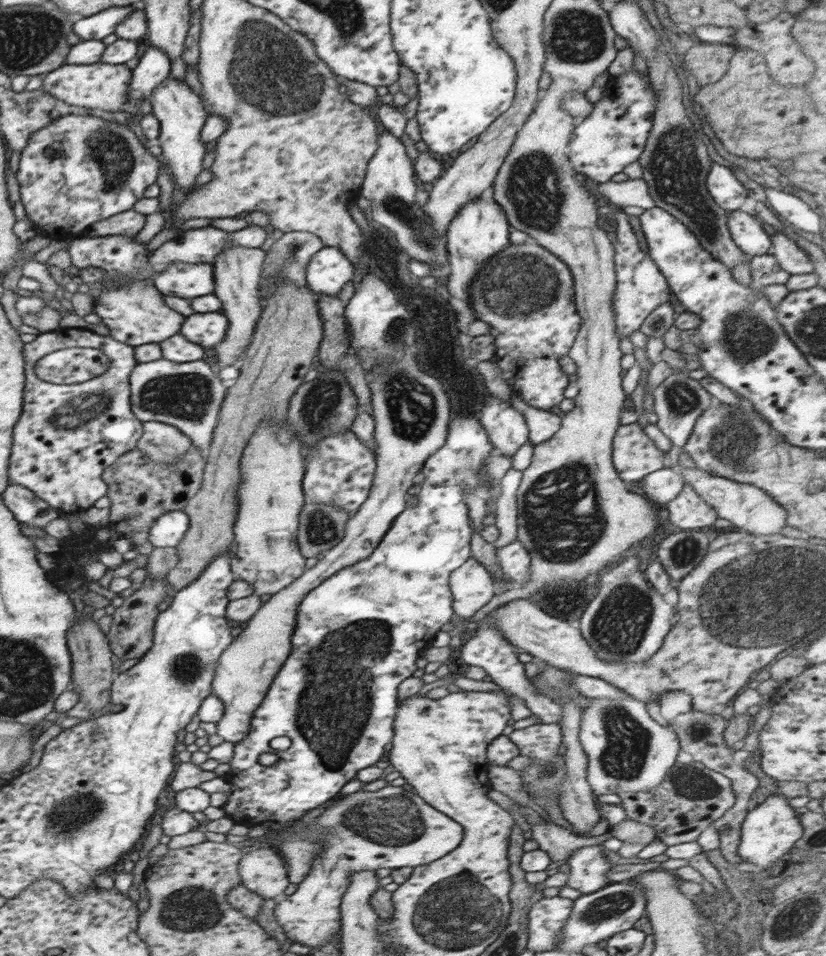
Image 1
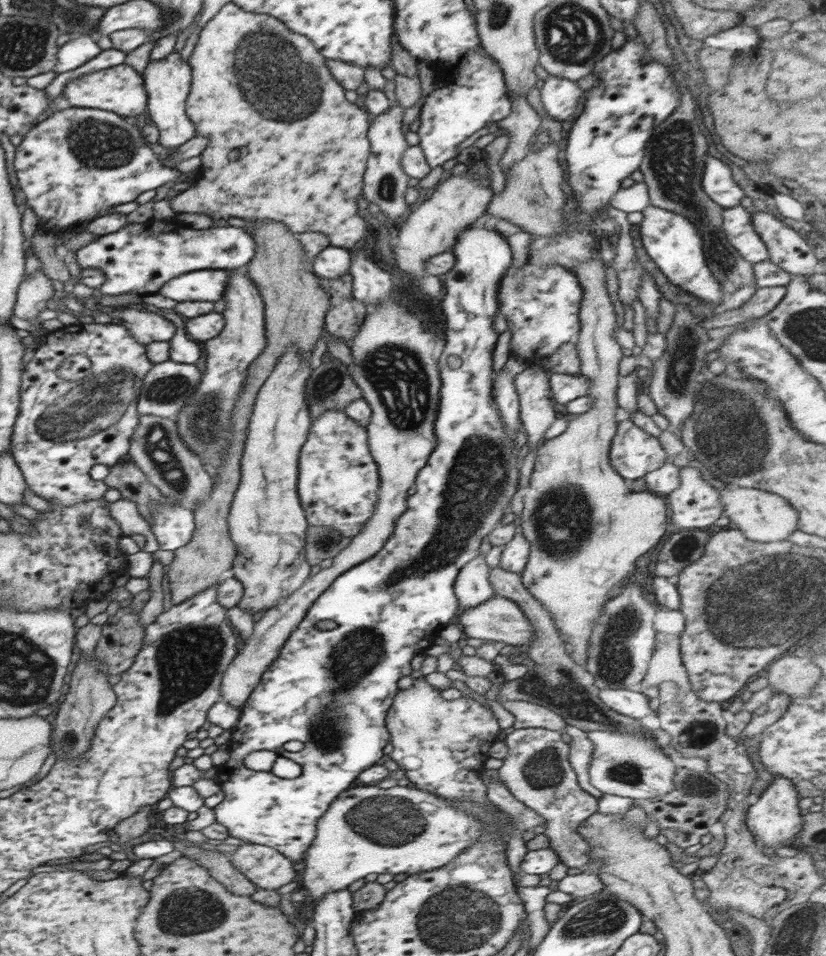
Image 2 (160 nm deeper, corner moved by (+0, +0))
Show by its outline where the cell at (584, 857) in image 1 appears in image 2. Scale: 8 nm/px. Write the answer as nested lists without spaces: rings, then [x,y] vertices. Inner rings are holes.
[[[518,728],[509,732],[503,740],[508,754],[498,768],[500,780],[512,796],[535,810],[545,820],[545,834],[551,848],[566,867],[582,868],[591,862],[591,846],[577,831],[579,824],[596,814],[599,799],[590,795],[580,785],[577,774],[567,760],[569,745],[561,739],[561,732],[548,728]]]

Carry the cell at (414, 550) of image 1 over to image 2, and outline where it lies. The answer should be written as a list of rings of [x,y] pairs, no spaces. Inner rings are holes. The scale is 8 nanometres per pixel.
[[[472,224],[458,235],[457,241],[450,251],[455,254],[455,263],[445,273],[443,286],[446,288],[446,294],[441,299],[442,312],[446,315],[446,336],[444,342],[441,343],[438,354],[438,367],[442,387],[440,387],[440,410],[438,410],[438,418],[436,418],[435,422],[436,448],[430,454],[426,466],[417,474],[414,483],[416,492],[408,495],[406,510],[396,520],[396,528],[394,528],[393,536],[387,539],[382,545],[382,548],[372,558],[368,558],[367,561],[361,562],[359,565],[353,566],[350,570],[342,573],[314,601],[314,604],[308,609],[302,622],[300,622],[283,644],[283,648],[280,649],[276,660],[272,662],[272,666],[264,671],[260,682],[255,686],[247,702],[244,703],[238,722],[232,728],[228,748],[230,750],[230,758],[216,768],[216,780],[221,785],[221,790],[225,794],[224,800],[213,808],[216,822],[222,824],[222,826],[226,826],[229,836],[239,838],[244,843],[251,842],[252,844],[272,847],[278,850],[278,852],[281,852],[286,858],[289,858],[293,864],[300,864],[307,857],[308,849],[316,836],[317,821],[328,810],[330,802],[334,802],[336,796],[342,790],[350,788],[352,782],[360,776],[361,772],[364,772],[370,766],[374,766],[384,756],[382,750],[388,744],[388,729],[386,728],[384,718],[386,718],[386,714],[392,706],[393,698],[400,690],[397,685],[398,680],[402,677],[410,676],[412,673],[410,664],[412,657],[416,656],[416,654],[424,653],[426,649],[430,648],[433,645],[434,637],[438,636],[441,630],[448,625],[448,620],[452,620],[452,617],[456,614],[459,602],[454,592],[454,585],[459,570],[468,561],[479,555],[478,548],[480,548],[482,540],[486,536],[488,537],[488,534],[492,530],[500,526],[499,524],[504,516],[504,512],[506,512],[506,508],[510,506],[512,497],[516,494],[518,478],[520,476],[519,469],[521,468],[522,462],[517,462],[519,454],[514,450],[514,442],[506,434],[504,424],[500,422],[498,410],[496,410],[496,405],[494,405],[494,400],[492,400],[493,374],[495,374],[493,369],[493,352],[497,340],[500,338],[492,322],[494,322],[494,318],[499,312],[498,287],[500,280],[504,278],[507,268],[512,264],[511,248],[507,239],[500,236],[498,230],[492,229],[487,225],[483,228],[477,228]],[[320,620],[334,620],[338,626],[334,630],[320,630],[320,628],[316,627],[316,623],[320,622]],[[290,740],[304,742],[304,750],[284,752],[281,749],[282,745],[290,742]],[[257,750],[270,750],[278,754],[278,756],[293,760],[296,764],[302,766],[302,774],[298,778],[294,778],[294,780],[284,780],[284,778],[274,776],[272,772],[256,772],[255,770],[246,768],[244,766],[244,757]]]

